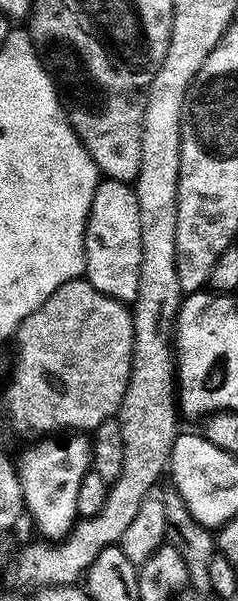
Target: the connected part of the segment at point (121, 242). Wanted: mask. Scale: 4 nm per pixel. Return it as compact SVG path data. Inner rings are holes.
M113 181L99 182L90 220L86 222L85 278L109 299L127 305L137 303L142 280L142 226L138 193L133 186Z

